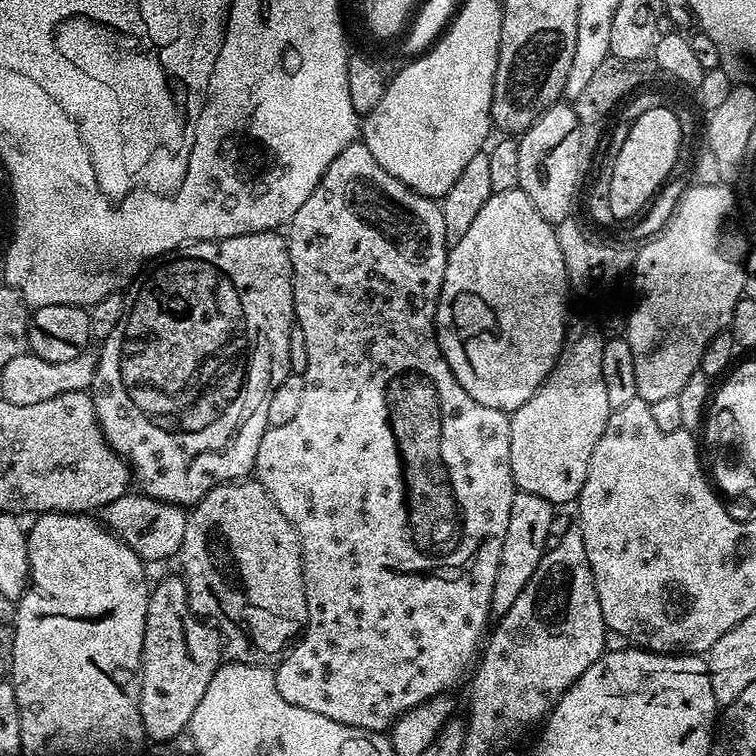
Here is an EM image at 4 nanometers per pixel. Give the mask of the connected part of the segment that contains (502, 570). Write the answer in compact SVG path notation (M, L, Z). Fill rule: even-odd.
M517 490L510 502L510 523L506 526L506 538L502 541L502 558L498 562L498 574L494 578L494 594L490 598L491 615L499 618L514 606L518 594L530 582L530 574L538 570L538 562L542 562L549 547L548 535L550 522L554 515L554 505L546 498L538 498L538 494L530 494Z

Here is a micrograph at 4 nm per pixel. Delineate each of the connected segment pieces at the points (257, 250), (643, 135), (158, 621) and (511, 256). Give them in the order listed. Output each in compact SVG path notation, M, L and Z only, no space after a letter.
M279 231L247 232L225 240L198 240L195 244L185 244L155 265L156 269L139 281L141 292L127 305L124 317L110 330L110 334L99 345L96 356L96 373L92 379L90 395L94 402L96 417L100 423L106 442L123 460L128 461L134 484L143 495L164 500L168 504L191 506L197 504L215 484L231 484L243 480L255 469L258 452L240 450L230 446L230 434L238 426L238 418L250 414L260 400L270 402L274 390L291 373L290 330L294 326L294 298L292 297L292 263L288 253L287 239Z
M657 106L634 119L622 148L617 156L610 160L613 170L610 205L616 222L628 219L631 221L649 207L657 192L675 173L672 171L680 160L680 143L683 140L684 128L680 125L680 116L671 106Z
M179 575L168 576L151 589L146 610L144 645L140 655L140 713L144 735L152 742L167 742L191 725L194 710L222 663L222 637L188 604L188 591Z
M521 188L493 192L491 198L486 202L486 206L482 206L482 210L478 210L478 218L474 218L470 230L466 230L466 234L462 234L462 238L451 245L446 274L440 291L440 301L436 304L438 346L450 366L454 378L458 378L462 390L466 390L466 394L470 394L470 398L474 398L474 402L482 402L482 406L490 406L511 414L518 406L522 406L533 396L541 382L550 374L550 370L564 345L564 333L570 319L568 292L570 293L568 275L553 224L546 218L542 218L542 214L538 214L534 202L530 202L530 198Z

